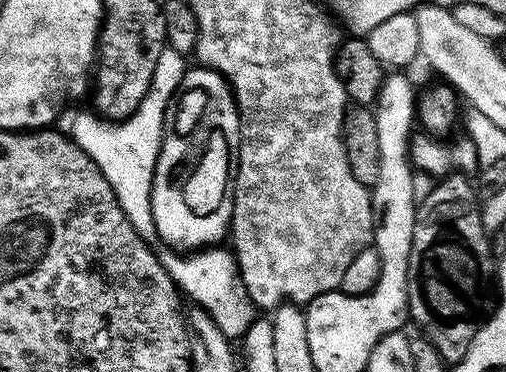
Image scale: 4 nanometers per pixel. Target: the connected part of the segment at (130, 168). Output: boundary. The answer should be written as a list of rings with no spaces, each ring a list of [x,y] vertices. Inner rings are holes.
[[[166,48],[159,56],[159,64],[155,64],[155,76],[143,104],[135,108],[135,112],[124,122],[108,122],[102,120],[96,113],[81,114],[73,122],[71,137],[91,160],[103,172],[107,184],[117,197],[117,203],[123,208],[127,220],[139,232],[139,236],[150,244],[158,241],[153,209],[149,194],[153,191],[153,169],[161,151],[161,137],[165,135],[165,110],[173,101],[185,71],[187,69],[186,55]]]

